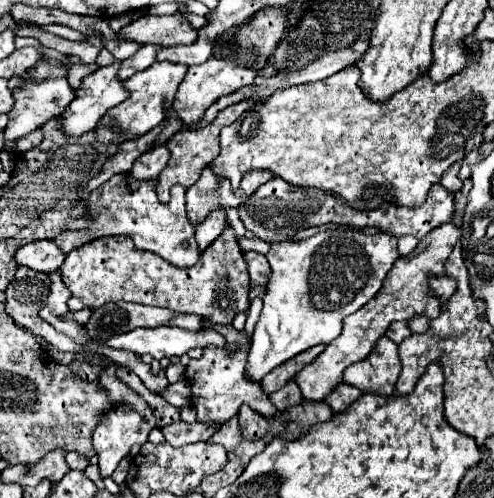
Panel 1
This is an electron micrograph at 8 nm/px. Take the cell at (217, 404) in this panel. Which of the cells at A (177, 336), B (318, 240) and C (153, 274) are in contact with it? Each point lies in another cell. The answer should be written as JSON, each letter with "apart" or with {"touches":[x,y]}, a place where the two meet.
{"A":{"touches":[219,334]},"B":{"touches":[245,365]},"C":{"touches":[221,325]}}

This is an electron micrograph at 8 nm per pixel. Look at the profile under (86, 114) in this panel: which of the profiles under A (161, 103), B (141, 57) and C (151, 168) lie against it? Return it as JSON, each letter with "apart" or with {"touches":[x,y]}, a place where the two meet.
{"A":{"touches":[115,106]},"B":{"touches":[117,73]},"C":"apart"}

